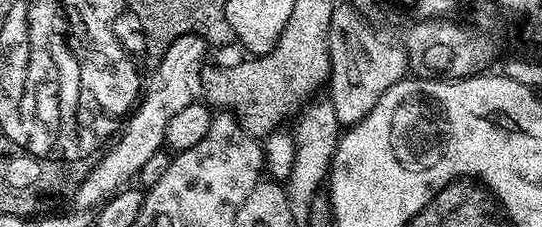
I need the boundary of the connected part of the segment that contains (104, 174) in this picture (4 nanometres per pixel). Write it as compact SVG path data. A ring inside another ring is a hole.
M185 34L177 38L167 51L160 54L162 63L151 76L148 89L141 95L124 129L96 164L96 168L74 192L72 201L75 202L73 205L77 209L93 211L107 203L137 175L154 152L163 149L169 121L201 95L201 77L204 63L207 61L206 50L208 51L208 43L201 34Z

